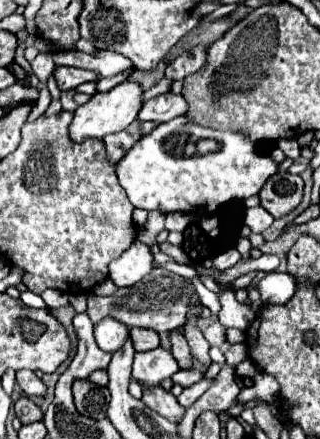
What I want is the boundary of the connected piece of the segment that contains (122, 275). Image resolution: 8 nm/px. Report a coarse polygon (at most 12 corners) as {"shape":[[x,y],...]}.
{"shape":[[135,241],[109,263],[117,287],[131,287],[153,269],[149,247]]}

